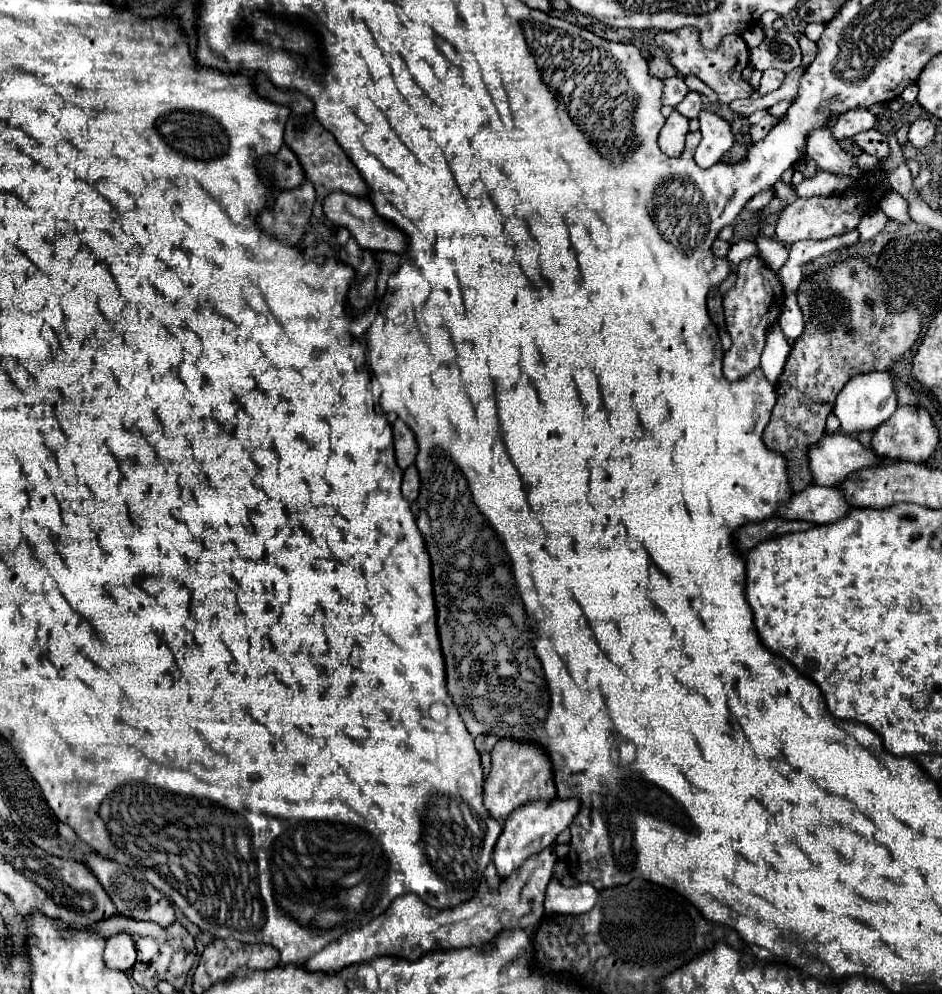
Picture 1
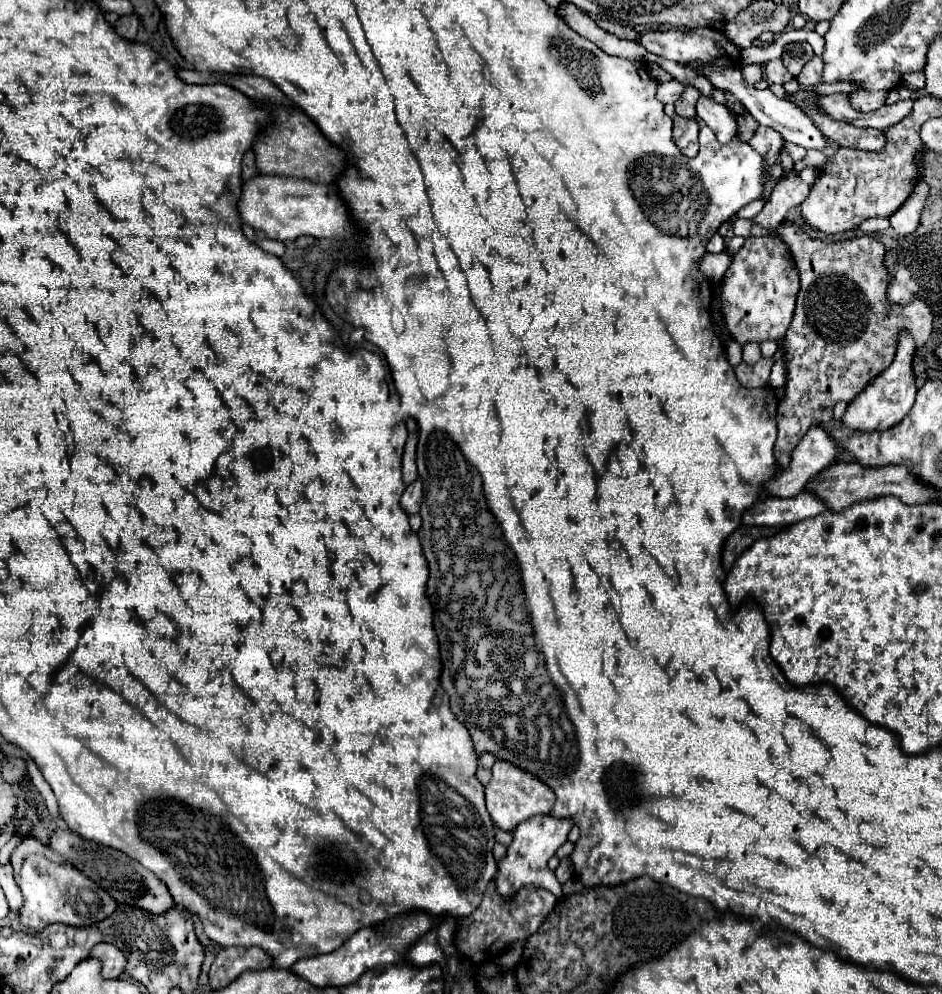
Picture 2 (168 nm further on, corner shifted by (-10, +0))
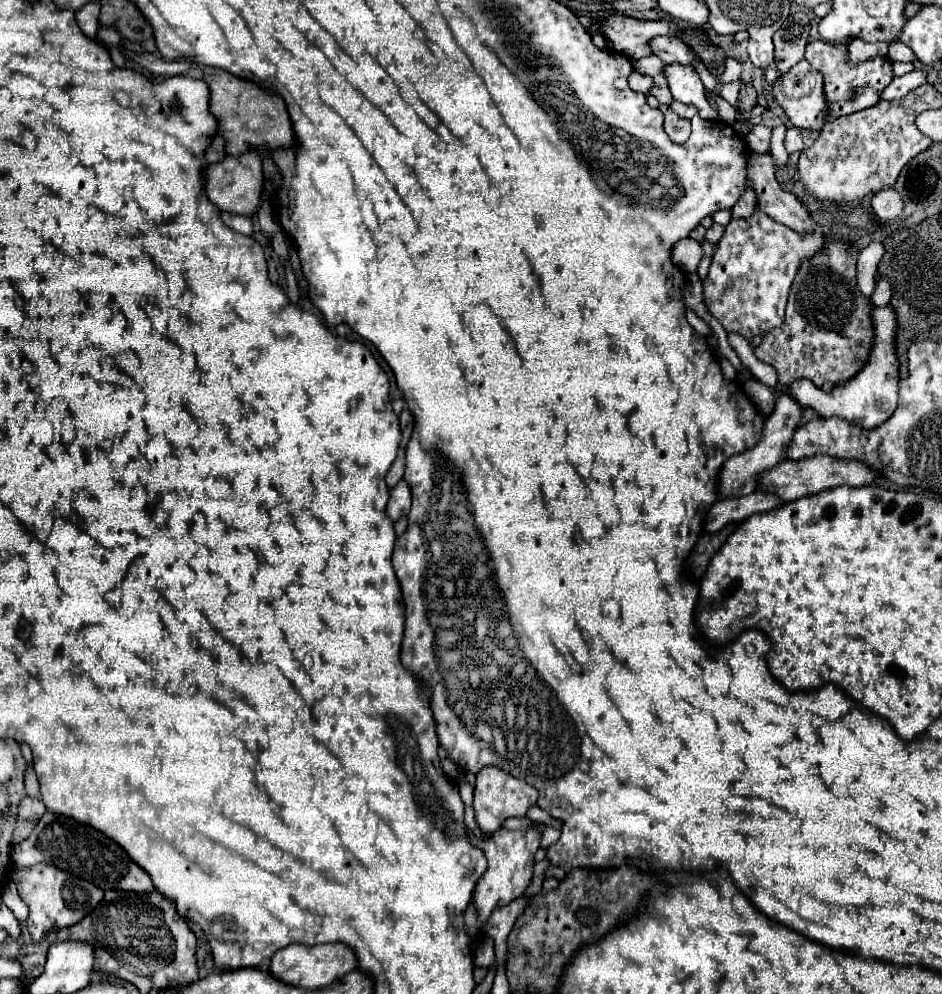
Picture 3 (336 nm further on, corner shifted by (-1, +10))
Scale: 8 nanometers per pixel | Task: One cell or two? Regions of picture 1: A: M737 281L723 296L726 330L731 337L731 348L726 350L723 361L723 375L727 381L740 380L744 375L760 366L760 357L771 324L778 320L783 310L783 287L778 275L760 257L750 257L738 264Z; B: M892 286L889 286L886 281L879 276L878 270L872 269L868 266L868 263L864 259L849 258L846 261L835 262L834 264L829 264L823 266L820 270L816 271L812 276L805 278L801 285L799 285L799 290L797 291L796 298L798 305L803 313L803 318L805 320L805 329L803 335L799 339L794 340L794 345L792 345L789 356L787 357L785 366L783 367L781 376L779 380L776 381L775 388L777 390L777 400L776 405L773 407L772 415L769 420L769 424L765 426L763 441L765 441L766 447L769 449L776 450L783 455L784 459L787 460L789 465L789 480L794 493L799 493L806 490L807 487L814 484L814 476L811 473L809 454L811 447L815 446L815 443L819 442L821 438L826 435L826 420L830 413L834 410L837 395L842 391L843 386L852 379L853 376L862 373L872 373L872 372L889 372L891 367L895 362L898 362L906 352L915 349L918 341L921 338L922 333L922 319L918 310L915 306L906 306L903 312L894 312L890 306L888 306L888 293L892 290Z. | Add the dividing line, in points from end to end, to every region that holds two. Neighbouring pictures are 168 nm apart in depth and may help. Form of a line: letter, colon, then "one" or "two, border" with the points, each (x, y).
A: one
B: one

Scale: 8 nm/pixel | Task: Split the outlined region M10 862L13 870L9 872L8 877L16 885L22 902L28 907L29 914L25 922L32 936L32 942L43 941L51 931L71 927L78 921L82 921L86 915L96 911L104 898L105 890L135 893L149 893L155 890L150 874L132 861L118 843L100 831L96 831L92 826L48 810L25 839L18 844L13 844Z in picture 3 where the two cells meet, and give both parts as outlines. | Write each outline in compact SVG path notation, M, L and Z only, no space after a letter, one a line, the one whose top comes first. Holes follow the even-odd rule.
M48 810L25 839L18 844L13 844L10 862L11 867L18 869L49 863L77 878L93 883L102 890L122 890L135 893L149 893L155 890L150 874L132 861L132 858L118 843L100 831L96 831L92 826Z
M40 863L28 868L13 868L8 877L16 885L22 902L27 905L29 914L26 925L32 942L39 942L53 930L71 927L82 921L86 915L96 911L104 898L105 890L69 872L64 872L49 863Z

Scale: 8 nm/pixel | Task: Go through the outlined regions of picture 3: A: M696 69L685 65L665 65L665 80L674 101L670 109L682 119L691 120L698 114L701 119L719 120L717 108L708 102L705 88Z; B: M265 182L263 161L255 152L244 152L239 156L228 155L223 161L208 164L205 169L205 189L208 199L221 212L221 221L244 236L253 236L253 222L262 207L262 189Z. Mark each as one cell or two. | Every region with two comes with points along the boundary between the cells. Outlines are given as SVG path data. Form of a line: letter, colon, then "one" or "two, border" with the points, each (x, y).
A: two, border (674, 100), (691, 104), (698, 113)
B: two, border (221, 212), (239, 213), (253, 220)

